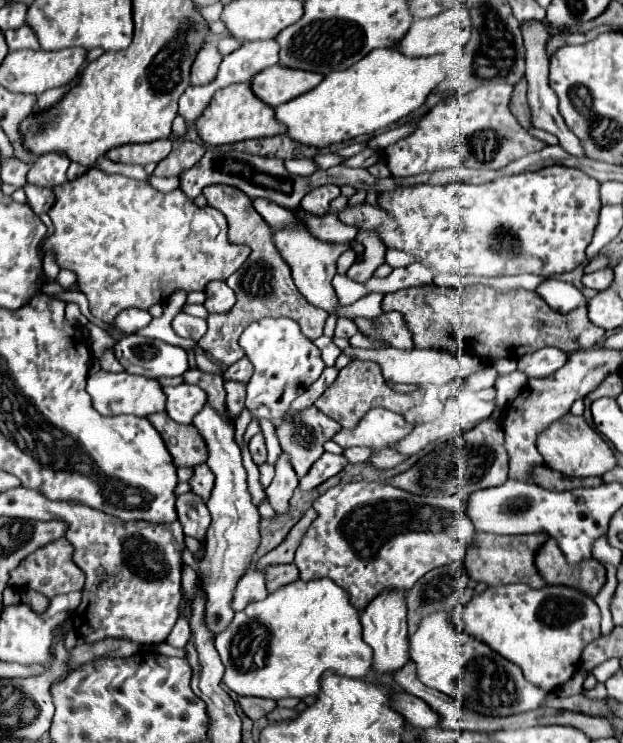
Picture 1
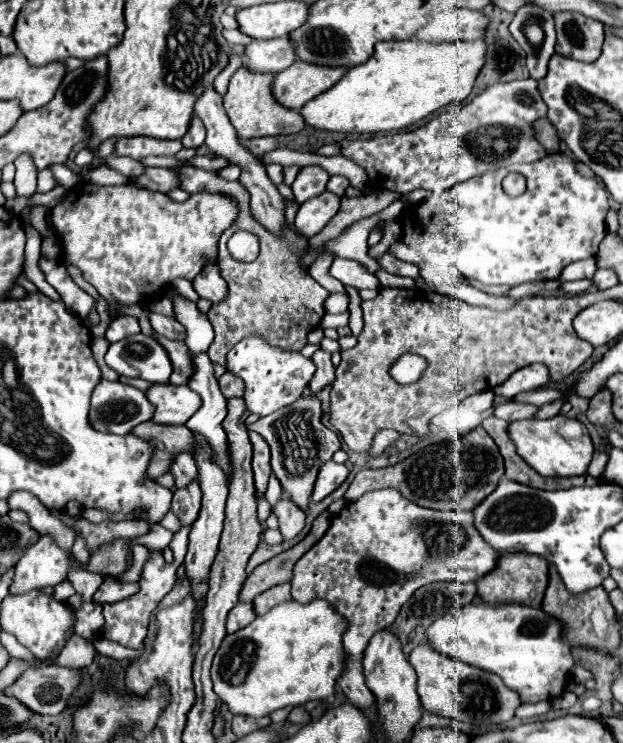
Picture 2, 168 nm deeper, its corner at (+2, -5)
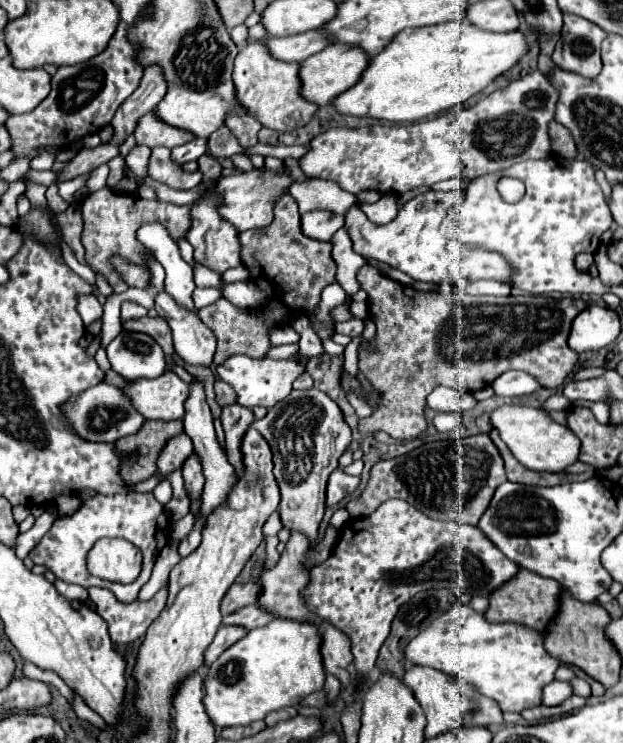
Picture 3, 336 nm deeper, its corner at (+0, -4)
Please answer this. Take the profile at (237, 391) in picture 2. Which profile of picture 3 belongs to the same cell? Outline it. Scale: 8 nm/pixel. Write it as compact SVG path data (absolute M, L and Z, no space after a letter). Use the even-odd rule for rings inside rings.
M216 380L216 382L214 382L214 392L216 392L216 402L218 402L220 406L230 406L230 404L236 402L234 390L232 390L226 382L222 382L222 380Z

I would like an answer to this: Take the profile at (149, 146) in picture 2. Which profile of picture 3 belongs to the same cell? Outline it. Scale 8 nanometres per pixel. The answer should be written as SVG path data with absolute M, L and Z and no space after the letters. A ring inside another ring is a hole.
M154 112L146 114L138 122L134 136L136 136L138 144L146 144L150 148L154 148L154 146L174 148L174 146L186 144L194 138L194 134L188 134L188 130L178 130L176 126L166 126L166 122L162 122Z

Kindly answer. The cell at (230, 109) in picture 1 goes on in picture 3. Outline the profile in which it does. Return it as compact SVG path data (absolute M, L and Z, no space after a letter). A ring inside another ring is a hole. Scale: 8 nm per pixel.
M248 42L246 48L242 48L236 56L234 64L234 84L238 102L254 114L262 126L274 128L278 132L290 132L300 126L300 114L302 114L302 126L312 118L316 112L316 104L308 102L300 94L300 64L298 62L282 62L268 54L264 44Z

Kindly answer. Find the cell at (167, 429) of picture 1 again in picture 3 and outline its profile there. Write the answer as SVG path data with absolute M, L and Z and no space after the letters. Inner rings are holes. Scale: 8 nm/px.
M146 420L142 428L126 438L120 438L114 448L120 454L120 478L126 484L148 480L158 468L156 460L168 438L182 432L182 420Z

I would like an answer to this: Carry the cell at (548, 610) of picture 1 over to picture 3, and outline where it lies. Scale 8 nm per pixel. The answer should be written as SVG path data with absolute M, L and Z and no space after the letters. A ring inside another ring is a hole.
M454 604L442 618L436 618L422 634L418 634L408 646L404 658L410 664L416 666L430 666L434 670L440 670L448 676L458 678L460 682L466 682L468 686L478 688L480 694L486 694L488 698L494 698L504 712L522 712L524 708L540 706L542 698L542 686L550 684L554 680L554 672L560 666L556 658L552 658L542 644L542 636L526 626L516 624L490 624L486 618L478 612L474 612L470 606Z

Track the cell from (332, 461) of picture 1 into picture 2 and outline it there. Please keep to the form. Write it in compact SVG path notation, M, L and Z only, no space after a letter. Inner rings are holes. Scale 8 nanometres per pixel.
M328 461L324 463L324 467L320 467L318 471L318 479L316 479L316 487L312 491L312 501L322 501L326 495L330 495L344 479L348 477L348 467Z

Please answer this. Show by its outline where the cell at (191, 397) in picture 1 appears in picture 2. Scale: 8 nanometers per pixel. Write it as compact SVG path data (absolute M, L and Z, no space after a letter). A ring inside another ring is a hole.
M154 385L146 391L154 405L154 421L164 425L184 425L198 409L202 399L188 385Z

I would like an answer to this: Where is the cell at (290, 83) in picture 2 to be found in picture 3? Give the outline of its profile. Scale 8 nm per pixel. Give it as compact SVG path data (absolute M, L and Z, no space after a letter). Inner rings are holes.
M350 44L328 46L326 50L310 56L302 62L302 68L300 68L302 96L318 106L330 104L338 94L346 92L348 88L352 88L360 80L362 72L368 68L368 62L370 62L370 56L362 48L356 48Z

